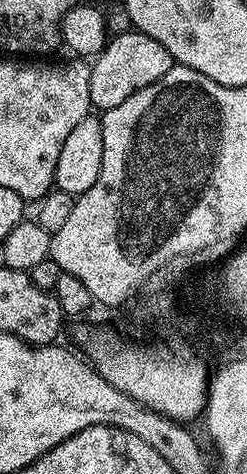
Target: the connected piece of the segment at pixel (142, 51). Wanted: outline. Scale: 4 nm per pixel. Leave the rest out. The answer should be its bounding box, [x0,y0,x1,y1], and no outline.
[91,31,174,111]

